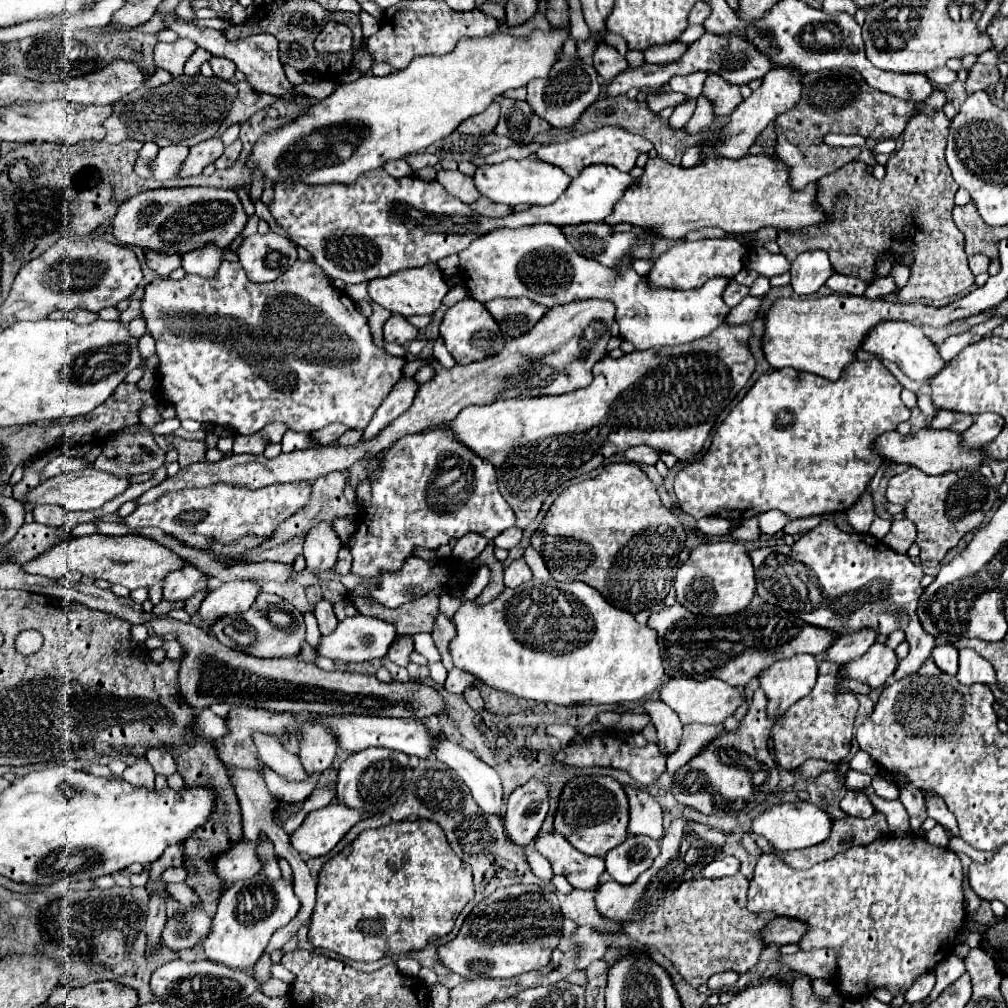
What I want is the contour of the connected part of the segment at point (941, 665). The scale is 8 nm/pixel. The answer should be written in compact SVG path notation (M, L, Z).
M935 646L931 652L931 658L939 670L953 676L957 674L957 650L953 646Z

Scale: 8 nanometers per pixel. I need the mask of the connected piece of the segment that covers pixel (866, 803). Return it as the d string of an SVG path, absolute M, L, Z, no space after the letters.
M847 792L841 800L841 810L847 812L849 816L861 816L861 818L869 818L875 814L875 808L869 800L867 794L863 792Z

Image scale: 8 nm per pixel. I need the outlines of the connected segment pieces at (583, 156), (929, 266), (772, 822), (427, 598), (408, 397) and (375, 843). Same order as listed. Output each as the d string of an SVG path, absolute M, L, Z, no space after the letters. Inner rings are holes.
M603 126L597 130L585 132L585 134L577 134L569 140L563 140L563 142L545 144L537 150L537 158L561 168L571 178L575 178L589 164L609 164L609 166L619 168L621 172L629 172L635 166L637 156L643 152L649 152L651 148L653 148L653 144L639 134L631 134L619 126Z
M935 110L931 114L919 114L907 122L903 132L905 142L899 152L895 152L885 164L885 178L877 184L861 184L861 164L853 160L843 168L823 176L819 180L817 204L833 216L833 198L837 192L847 192L847 200L841 208L847 210L843 218L835 218L819 224L815 228L803 228L803 232L779 232L777 244L781 254L793 262L805 250L825 250L829 254L831 266L839 274L861 276L873 282L875 264L881 254L903 252L905 242L911 244L913 262L911 276L905 288L897 292L899 302L909 304L915 300L943 300L975 284L975 276L967 266L963 232L955 226L951 218L953 196L957 184L945 162L945 142L949 134L949 118Z
M811 802L771 804L759 816L755 816L751 822L751 832L767 838L769 844L773 844L779 850L799 850L799 848L819 844L829 838L829 830L831 830L831 818L827 816L825 810L817 808Z
M429 592L419 600L411 600L401 606L401 610L387 610L379 604L369 604L365 600L357 600L357 610L365 616L379 616L381 620L387 620L395 624L397 634L419 634L419 632L431 632L433 622L439 610L439 592Z
M413 378L399 380L391 390L391 394L387 396L387 400L377 408L371 424L367 424L367 428L363 430L363 440L375 438L387 424L391 424L391 420L399 418L411 406L415 392L417 392L417 384Z
M405 820L375 830L363 830L349 846L329 858L319 872L317 904L311 914L309 942L315 948L363 962L379 960L385 954L407 954L449 934L455 918L471 898L471 866L453 852L439 824L431 820Z

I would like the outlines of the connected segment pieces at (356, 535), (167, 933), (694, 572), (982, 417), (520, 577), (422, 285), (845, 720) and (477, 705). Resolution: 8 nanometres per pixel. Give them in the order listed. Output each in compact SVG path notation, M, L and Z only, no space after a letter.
M443 426L421 432L421 434L399 438L383 454L383 458L373 460L371 474L375 472L377 464L381 464L381 476L371 486L371 492L373 492L371 506L361 510L357 518L357 530L353 532L349 540L349 550L353 556L351 572L369 584L377 586L379 578L385 572L399 572L405 560L413 556L415 548L437 550L439 546L447 544L451 538L461 538L469 532L477 532L483 538L493 540L503 530L515 526L515 514L511 506L507 504L507 500L497 490L495 468L487 460L481 460L479 456L475 456L467 446L457 442L451 436L451 430Z
M203 904L189 906L183 912L179 910L177 916L167 918L161 934L161 942L175 952L189 950L201 944L209 936L211 920L213 916L209 916Z
M737 540L699 544L679 566L675 578L675 592L677 600L695 614L725 616L741 612L755 596L755 572L747 548Z
M989 412L979 414L979 416L975 416L971 428L961 432L963 444L967 444L967 448L983 448L1001 432L1001 428L1003 428L1001 416L989 414Z
M523 558L513 560L507 568L505 568L505 584L509 588L517 588L519 584L531 580L531 570L527 566L527 562Z
M437 264L411 268L411 272L395 272L395 276L385 276L379 280L369 280L367 292L373 302L387 308L393 314L401 316L413 316L413 314L433 314L443 296L449 292L449 286L443 280L443 272Z
M819 662L819 676L813 692L809 692L803 700L795 702L781 720L771 730L773 752L777 764L787 770L795 770L809 758L821 758L829 762L841 762L849 754L851 738L853 738L853 722L857 716L859 702L853 692L837 692L835 686L839 664Z
M471 686L471 688L467 688L463 696L465 696L467 704L469 704L473 710L481 710L481 708L483 708L483 698L481 698L479 690L475 690L473 686Z

